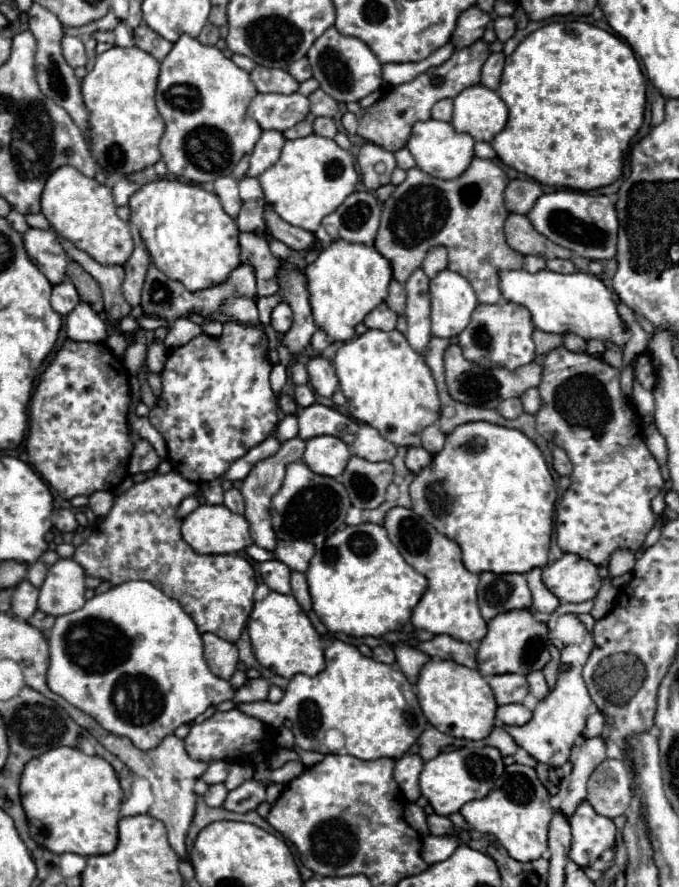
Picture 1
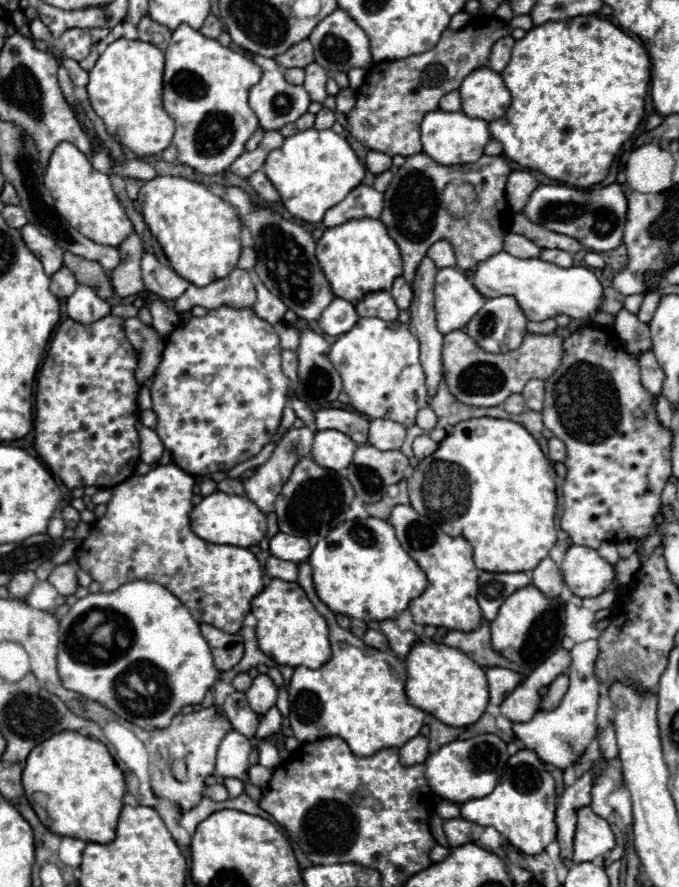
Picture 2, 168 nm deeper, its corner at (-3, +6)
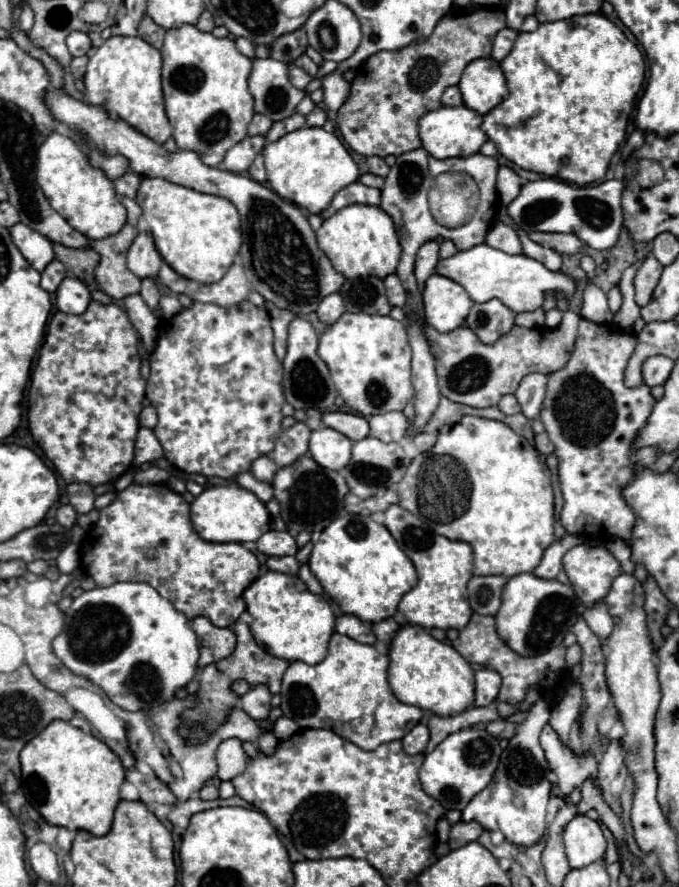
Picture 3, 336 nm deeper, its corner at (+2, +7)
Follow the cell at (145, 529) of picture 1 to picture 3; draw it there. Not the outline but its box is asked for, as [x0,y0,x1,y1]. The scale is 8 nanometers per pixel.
[81,484,259,628]

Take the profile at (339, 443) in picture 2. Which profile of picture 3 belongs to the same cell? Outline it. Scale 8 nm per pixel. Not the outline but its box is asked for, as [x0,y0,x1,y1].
[309,428,353,470]

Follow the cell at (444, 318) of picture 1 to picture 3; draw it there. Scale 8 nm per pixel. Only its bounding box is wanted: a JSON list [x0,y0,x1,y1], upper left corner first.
[423,274,473,332]

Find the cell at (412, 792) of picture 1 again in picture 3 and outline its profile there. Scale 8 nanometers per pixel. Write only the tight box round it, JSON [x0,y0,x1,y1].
[401,724,429,754]

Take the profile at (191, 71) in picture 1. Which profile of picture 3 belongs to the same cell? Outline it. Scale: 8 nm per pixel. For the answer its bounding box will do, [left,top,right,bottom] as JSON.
[161,26,253,166]

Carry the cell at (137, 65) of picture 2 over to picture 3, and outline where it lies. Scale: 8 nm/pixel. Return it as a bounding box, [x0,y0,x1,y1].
[83,36,171,144]

